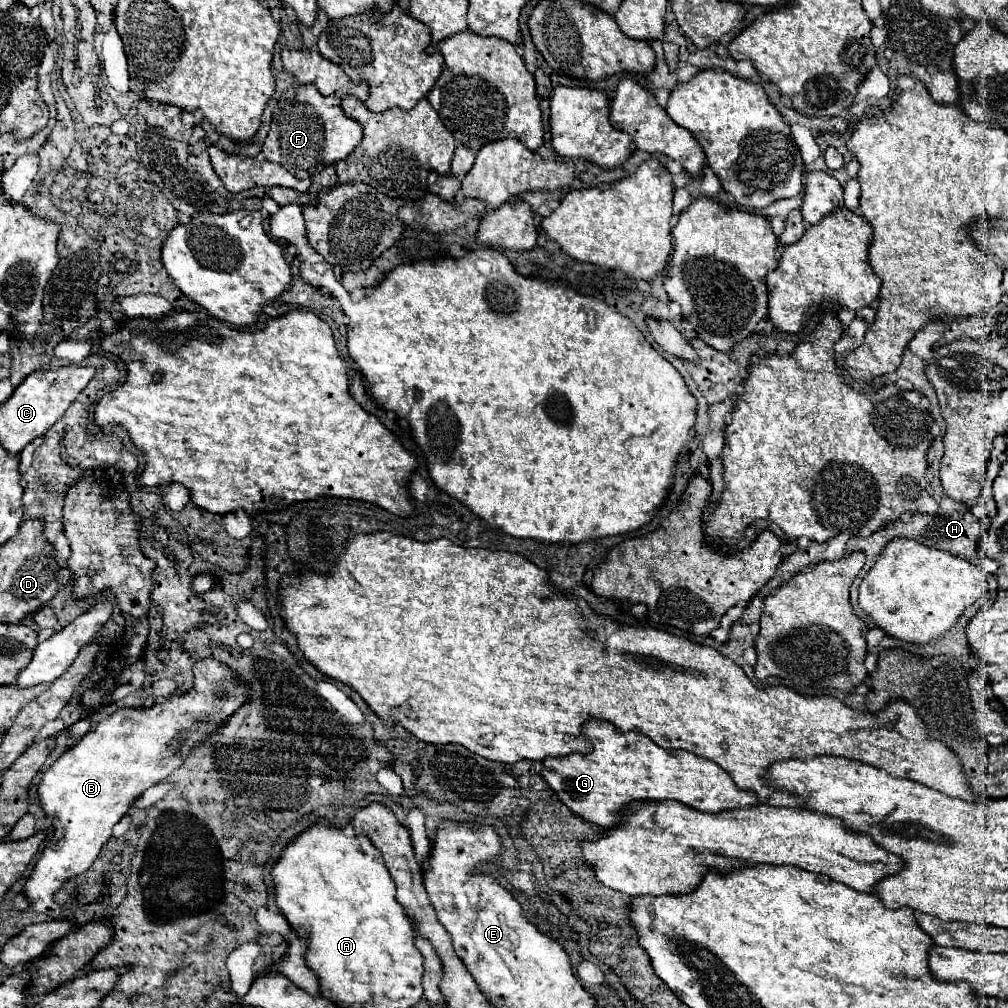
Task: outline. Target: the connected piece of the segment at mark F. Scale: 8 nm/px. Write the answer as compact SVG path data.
M295 85L287 89L277 101L273 101L271 129L263 143L263 155L267 161L283 165L295 177L313 177L327 165L333 165L359 145L363 131L357 121L349 119L341 111L341 99L337 95L323 97L313 85Z

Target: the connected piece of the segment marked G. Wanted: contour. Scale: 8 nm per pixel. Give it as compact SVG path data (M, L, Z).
M595 717L587 719L581 731L591 745L589 753L545 759L541 773L563 805L599 827L615 825L621 805L641 799L675 799L705 813L721 813L757 803L753 791L739 789L717 763L703 757L687 751L661 749L637 731L621 733L613 723Z

